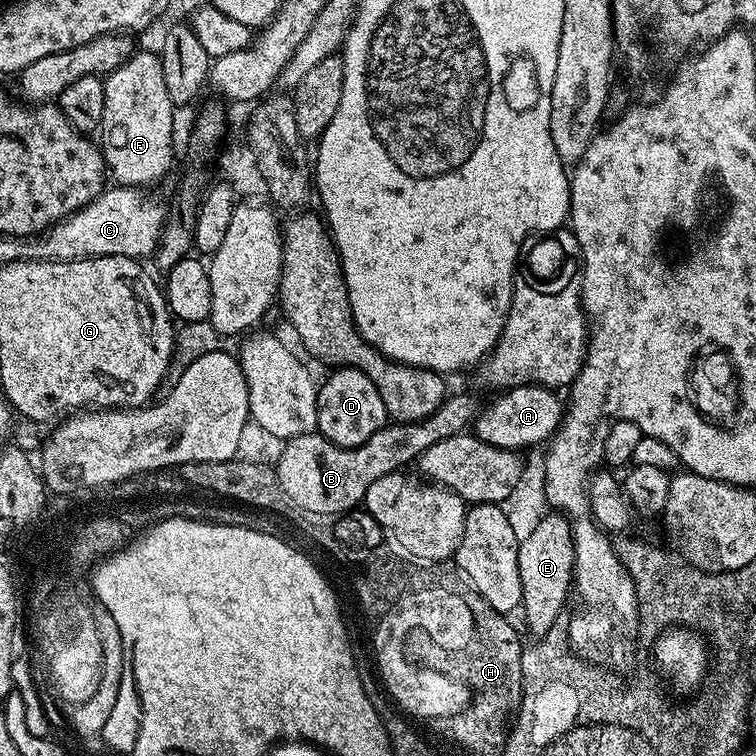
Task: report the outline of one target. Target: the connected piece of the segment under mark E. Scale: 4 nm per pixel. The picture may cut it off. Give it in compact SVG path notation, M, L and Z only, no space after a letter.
M548 512L531 535L520 540L518 572L522 581L521 611L534 638L542 637L561 617L561 610L573 585L573 534L569 522L557 512Z

